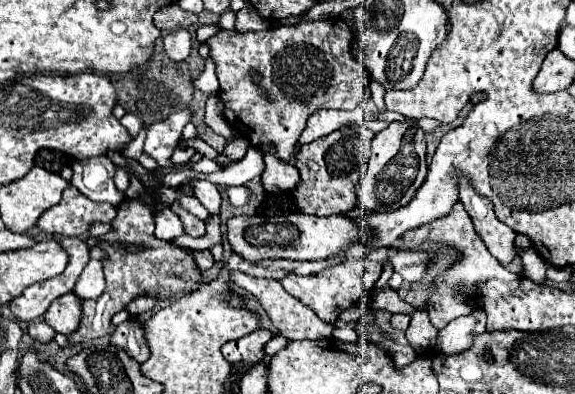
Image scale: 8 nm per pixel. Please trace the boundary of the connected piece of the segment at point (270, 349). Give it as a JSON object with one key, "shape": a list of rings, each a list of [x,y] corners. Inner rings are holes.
{"shape":[[[275,335],[267,345],[265,345],[265,357],[263,357],[263,361],[261,363],[269,363],[271,361],[271,357],[279,351],[279,349],[283,349],[287,345],[287,339],[285,337],[281,337],[281,335]]]}

